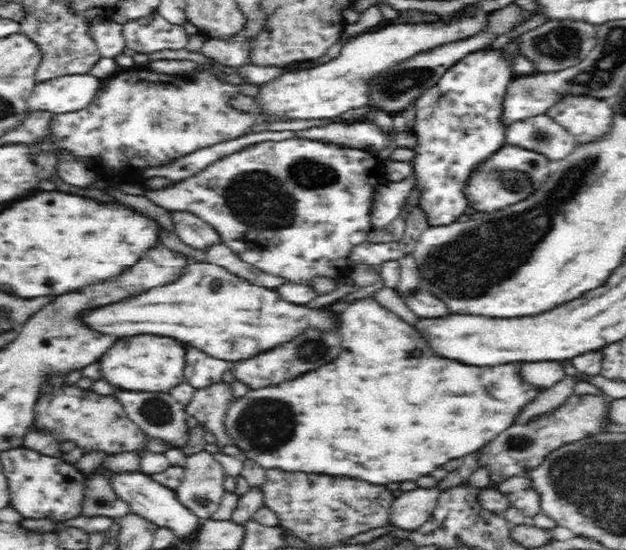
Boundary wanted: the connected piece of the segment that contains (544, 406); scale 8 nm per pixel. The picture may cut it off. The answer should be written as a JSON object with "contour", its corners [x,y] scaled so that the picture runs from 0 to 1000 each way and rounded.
{"contour":[[[906,684],[893,700],[874,707],[874,711],[864,711],[855,729],[848,729],[842,740],[835,740],[835,747],[829,751],[826,765],[823,769],[842,769],[867,751],[877,751],[880,744],[893,740],[903,722],[909,722],[915,715],[915,704],[920,700],[920,691],[915,685]]]}

